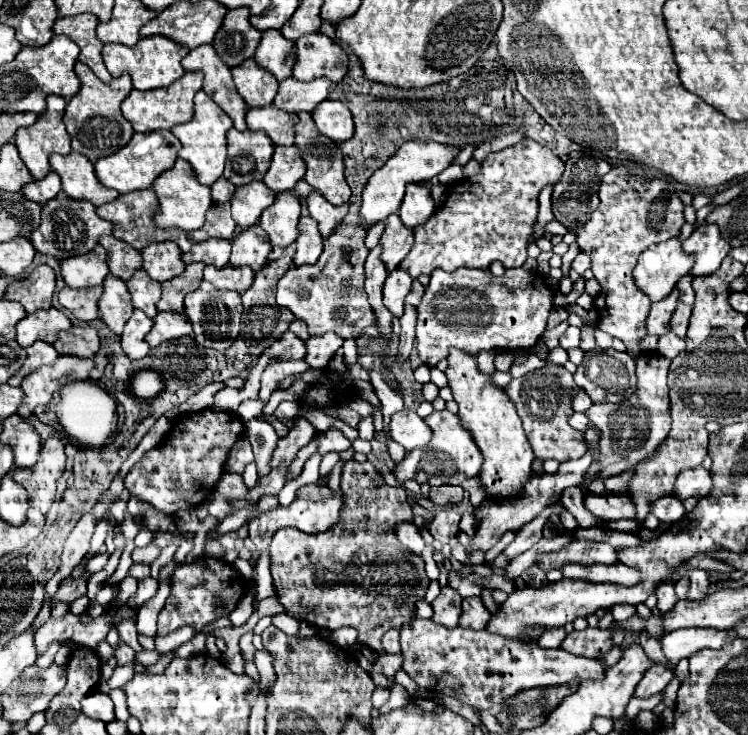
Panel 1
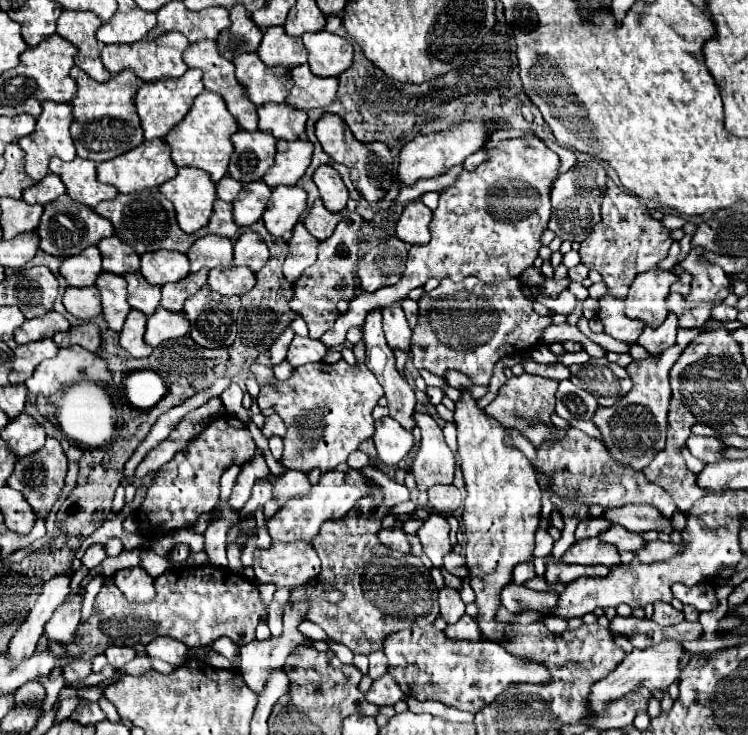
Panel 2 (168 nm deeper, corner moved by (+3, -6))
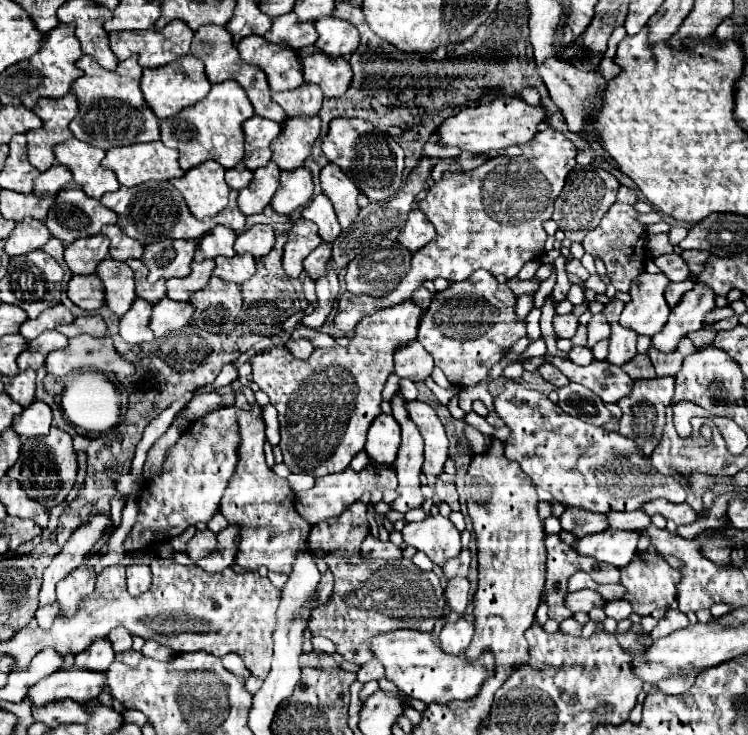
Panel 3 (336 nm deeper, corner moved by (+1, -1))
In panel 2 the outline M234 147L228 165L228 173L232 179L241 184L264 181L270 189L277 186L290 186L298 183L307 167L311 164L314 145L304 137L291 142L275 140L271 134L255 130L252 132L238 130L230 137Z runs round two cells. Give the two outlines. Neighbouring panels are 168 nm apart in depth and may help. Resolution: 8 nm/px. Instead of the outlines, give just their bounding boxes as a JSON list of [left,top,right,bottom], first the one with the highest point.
[[226,130,278,184],[262,137,313,190]]

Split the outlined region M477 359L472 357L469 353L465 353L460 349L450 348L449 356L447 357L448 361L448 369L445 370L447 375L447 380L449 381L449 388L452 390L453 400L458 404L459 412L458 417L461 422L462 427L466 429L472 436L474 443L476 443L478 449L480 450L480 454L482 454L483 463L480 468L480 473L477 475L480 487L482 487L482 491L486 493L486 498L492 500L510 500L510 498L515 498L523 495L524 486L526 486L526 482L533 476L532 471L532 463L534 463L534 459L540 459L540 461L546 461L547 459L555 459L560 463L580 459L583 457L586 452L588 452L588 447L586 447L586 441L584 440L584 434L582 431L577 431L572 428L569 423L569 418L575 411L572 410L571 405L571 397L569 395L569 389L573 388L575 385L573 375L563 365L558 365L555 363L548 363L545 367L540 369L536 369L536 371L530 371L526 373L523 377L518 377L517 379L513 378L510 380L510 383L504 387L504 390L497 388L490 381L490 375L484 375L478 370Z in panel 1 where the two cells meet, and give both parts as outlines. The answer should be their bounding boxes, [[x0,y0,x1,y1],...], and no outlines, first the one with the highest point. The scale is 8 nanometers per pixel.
[[445,348,535,500],[504,362,588,463]]

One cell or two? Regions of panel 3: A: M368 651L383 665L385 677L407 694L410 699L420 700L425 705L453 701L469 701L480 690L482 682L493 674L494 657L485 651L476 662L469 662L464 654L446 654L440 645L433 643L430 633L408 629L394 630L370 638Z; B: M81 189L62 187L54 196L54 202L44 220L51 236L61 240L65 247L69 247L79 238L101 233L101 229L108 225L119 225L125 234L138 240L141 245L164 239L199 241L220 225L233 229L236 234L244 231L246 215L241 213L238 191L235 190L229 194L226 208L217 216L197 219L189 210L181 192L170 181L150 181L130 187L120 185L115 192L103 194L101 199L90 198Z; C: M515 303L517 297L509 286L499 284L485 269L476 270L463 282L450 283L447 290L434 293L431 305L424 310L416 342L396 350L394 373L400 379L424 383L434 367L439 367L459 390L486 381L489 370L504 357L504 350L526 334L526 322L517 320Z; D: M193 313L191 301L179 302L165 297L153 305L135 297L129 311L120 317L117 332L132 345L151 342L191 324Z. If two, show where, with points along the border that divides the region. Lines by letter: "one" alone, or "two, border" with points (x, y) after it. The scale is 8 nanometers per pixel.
A: one
B: two, border (100, 199), (117, 216), (117, 224)
C: two, border (416, 341), (430, 355), (434, 366)
D: two, border (153, 305), (148, 327), (154, 338)

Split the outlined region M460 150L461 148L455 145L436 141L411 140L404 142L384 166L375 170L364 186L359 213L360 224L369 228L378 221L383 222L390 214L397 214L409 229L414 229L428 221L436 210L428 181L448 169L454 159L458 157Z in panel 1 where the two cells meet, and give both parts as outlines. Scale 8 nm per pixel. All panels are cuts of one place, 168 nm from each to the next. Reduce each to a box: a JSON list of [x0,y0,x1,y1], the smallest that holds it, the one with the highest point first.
[[359,140,461,228],[397,184,436,229]]

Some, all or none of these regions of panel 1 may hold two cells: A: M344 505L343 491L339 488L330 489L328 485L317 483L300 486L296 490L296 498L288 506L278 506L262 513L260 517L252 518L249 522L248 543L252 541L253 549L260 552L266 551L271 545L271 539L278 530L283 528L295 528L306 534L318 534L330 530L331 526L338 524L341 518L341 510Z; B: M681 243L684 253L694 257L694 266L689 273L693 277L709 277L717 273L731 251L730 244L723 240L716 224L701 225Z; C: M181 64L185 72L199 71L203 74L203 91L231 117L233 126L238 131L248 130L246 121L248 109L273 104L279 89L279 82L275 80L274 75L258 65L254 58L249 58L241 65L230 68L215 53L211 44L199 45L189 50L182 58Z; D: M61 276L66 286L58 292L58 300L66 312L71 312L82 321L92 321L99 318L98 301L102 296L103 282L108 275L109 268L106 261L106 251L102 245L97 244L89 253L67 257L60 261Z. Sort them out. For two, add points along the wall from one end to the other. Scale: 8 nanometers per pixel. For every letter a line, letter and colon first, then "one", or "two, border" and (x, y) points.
A: one
B: one
C: two, border (231, 68), (230, 73), (234, 86), (248, 108)
D: two, border (102, 285), (84, 287), (66, 286)

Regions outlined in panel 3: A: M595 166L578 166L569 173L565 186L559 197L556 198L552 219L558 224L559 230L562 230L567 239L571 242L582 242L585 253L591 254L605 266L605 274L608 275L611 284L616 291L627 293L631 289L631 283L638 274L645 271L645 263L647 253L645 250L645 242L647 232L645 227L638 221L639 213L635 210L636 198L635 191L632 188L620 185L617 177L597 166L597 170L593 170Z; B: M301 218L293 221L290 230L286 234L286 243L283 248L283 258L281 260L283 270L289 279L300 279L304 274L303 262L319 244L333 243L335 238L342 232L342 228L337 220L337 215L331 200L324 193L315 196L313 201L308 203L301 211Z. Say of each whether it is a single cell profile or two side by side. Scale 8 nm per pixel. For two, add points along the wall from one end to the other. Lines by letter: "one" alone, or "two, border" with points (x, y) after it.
A: two, border (620, 185), (616, 194), (616, 200), (608, 208), (598, 224), (581, 239), (582, 241)
B: two, border (302, 217), (308, 219), (317, 227), (317, 233), (322, 242)

